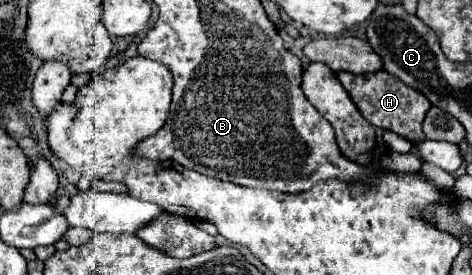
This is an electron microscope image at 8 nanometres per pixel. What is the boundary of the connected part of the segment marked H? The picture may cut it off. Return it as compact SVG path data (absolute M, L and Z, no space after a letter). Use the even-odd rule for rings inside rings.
M380 70L380 72L374 72L374 74L362 74L362 76L354 76L354 74L348 74L348 72L338 72L338 80L348 90L350 98L354 100L354 104L358 106L362 116L368 122L372 122L374 126L378 126L382 130L396 132L404 138L408 136L408 140L412 144L422 142L422 138L426 138L424 132L422 132L422 120L424 120L424 116L430 108L430 102L422 92L406 86L402 80L394 78L386 70Z

